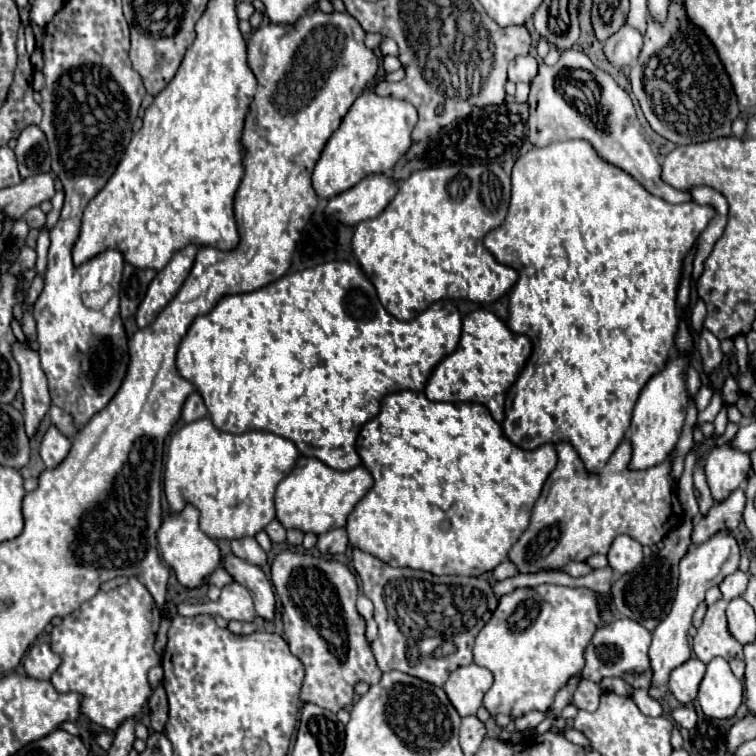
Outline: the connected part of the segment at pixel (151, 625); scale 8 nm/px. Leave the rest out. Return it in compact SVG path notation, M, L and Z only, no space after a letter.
M136 577L116 589L98 591L50 633L52 651L62 657L62 665L52 675L54 689L80 693L82 713L100 727L116 731L124 719L142 711L152 693L148 671L160 665L160 655L154 651L160 621L160 609Z

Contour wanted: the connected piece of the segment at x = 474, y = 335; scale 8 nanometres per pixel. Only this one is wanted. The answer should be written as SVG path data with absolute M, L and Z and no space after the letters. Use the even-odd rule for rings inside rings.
M486 309L472 311L464 319L462 339L456 351L438 363L432 377L428 379L424 393L430 401L482 403L488 407L490 415L498 423L502 423L506 391L512 387L512 383L524 369L530 353L532 353L532 341L526 335L510 331L500 317L496 317Z

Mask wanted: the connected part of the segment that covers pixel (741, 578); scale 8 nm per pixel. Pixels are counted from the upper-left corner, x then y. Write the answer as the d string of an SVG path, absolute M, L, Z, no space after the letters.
M736 571L732 575L728 575L720 585L720 593L726 601L732 601L734 597L740 597L744 591L746 591L746 585L748 585L748 575L742 573L742 571Z

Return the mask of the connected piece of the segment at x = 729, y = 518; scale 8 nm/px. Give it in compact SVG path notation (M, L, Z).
M736 489L720 503L714 503L708 509L708 513L702 515L702 519L698 523L694 523L692 543L700 545L722 529L736 529L742 521L744 505L746 505L746 497L744 497L742 489Z

